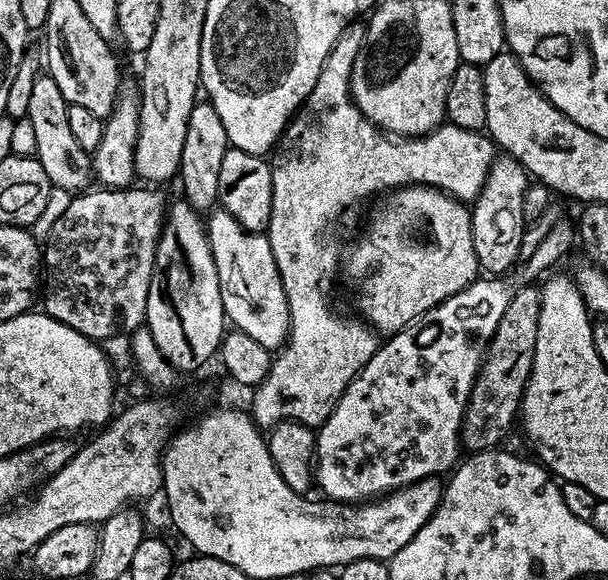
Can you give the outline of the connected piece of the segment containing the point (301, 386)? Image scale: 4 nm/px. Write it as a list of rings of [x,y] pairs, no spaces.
[[[361,20],[351,21],[348,27],[344,27],[344,31],[340,31],[340,35],[336,39],[332,51],[328,51],[328,59],[324,59],[324,67],[320,71],[320,79],[316,79],[316,87],[312,87],[312,91],[307,95],[305,103],[290,118],[290,124],[286,126],[281,137],[278,138],[278,144],[274,146],[272,156],[269,158],[270,170],[272,171],[272,215],[270,216],[270,226],[264,232],[267,239],[270,240],[272,256],[276,259],[276,267],[280,271],[280,279],[284,283],[284,291],[288,295],[290,334],[286,337],[286,344],[273,354],[268,375],[253,390],[254,398],[251,399],[250,406],[248,406],[248,412],[253,417],[254,424],[263,431],[273,429],[275,425],[280,424],[282,421],[295,421],[301,425],[311,427],[324,424],[328,419],[328,415],[332,415],[336,403],[342,398],[342,393],[352,383],[352,379],[368,363],[368,359],[372,359],[372,355],[376,355],[380,344],[379,334],[357,316],[354,316],[355,318],[345,317],[344,314],[337,313],[330,306],[330,297],[326,294],[330,289],[330,280],[336,277],[340,269],[340,245],[338,249],[338,236],[341,235],[342,229],[350,229],[357,223],[358,208],[369,197],[375,196],[374,198],[377,198],[387,191],[401,189],[403,185],[430,185],[433,189],[438,189],[442,193],[448,194],[449,197],[455,197],[457,201],[472,203],[480,195],[480,187],[484,187],[484,179],[488,175],[488,171],[492,167],[496,156],[494,142],[490,140],[485,132],[476,129],[465,129],[464,127],[456,127],[449,123],[443,123],[431,133],[426,133],[423,137],[400,137],[397,135],[391,136],[391,134],[371,123],[358,110],[356,103],[350,97],[350,76],[356,72],[356,66],[359,64],[362,55],[365,38],[366,25]]]

